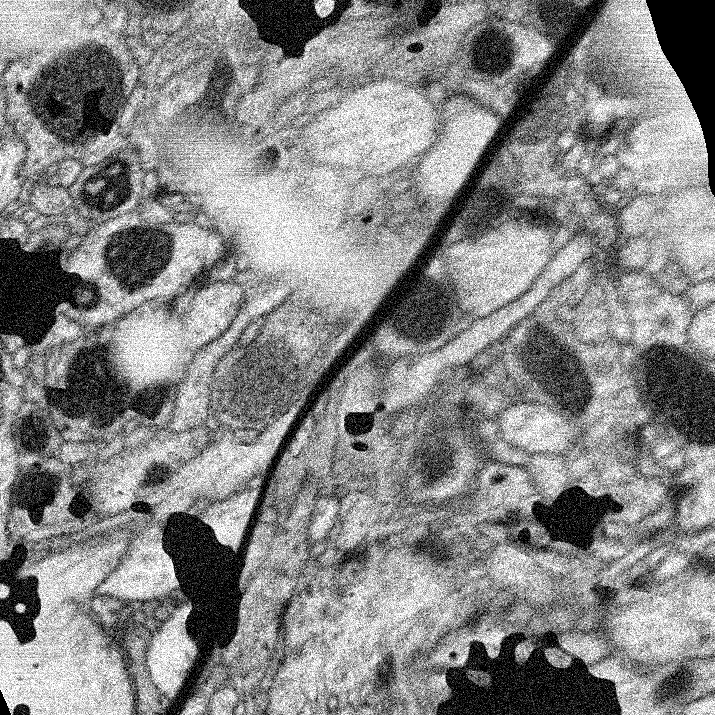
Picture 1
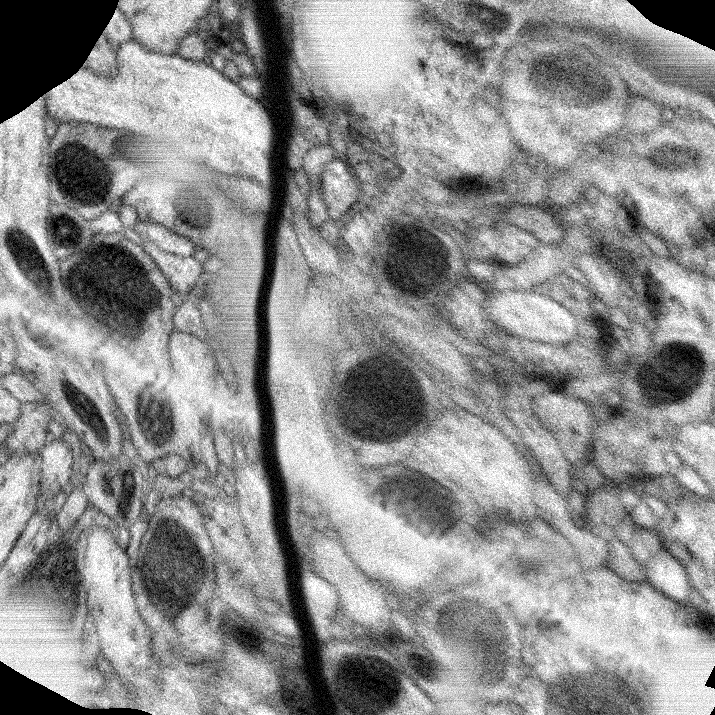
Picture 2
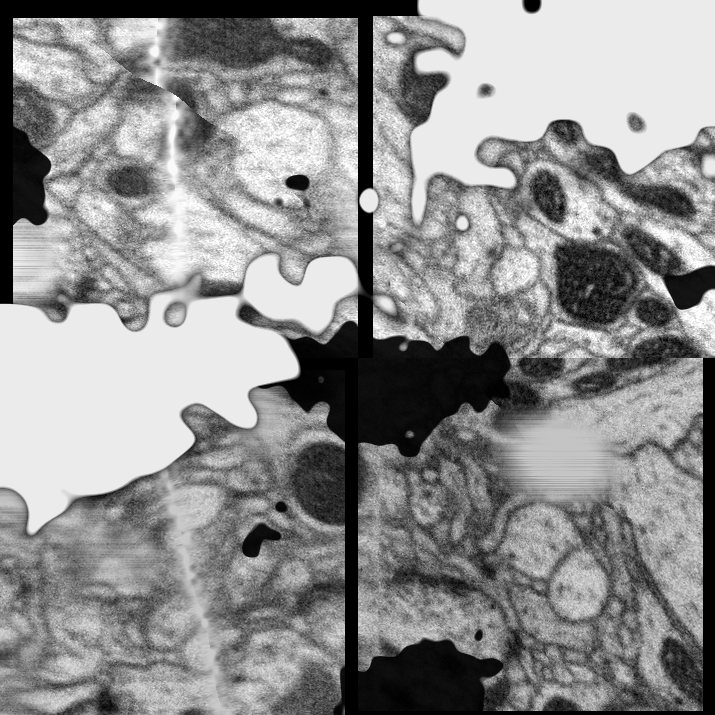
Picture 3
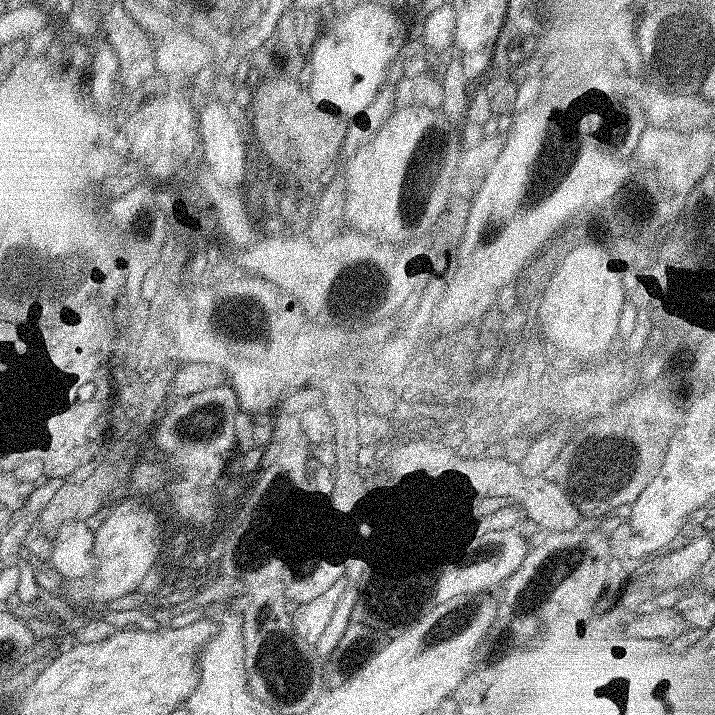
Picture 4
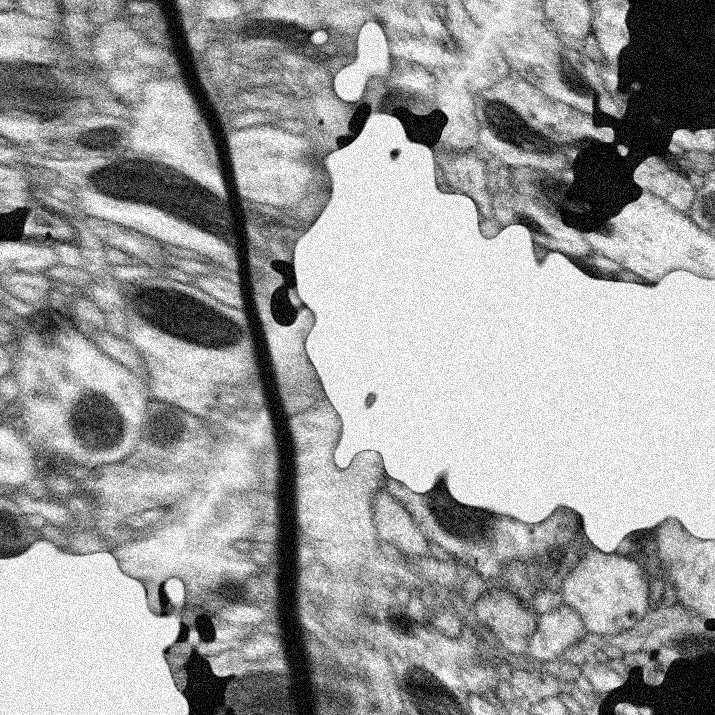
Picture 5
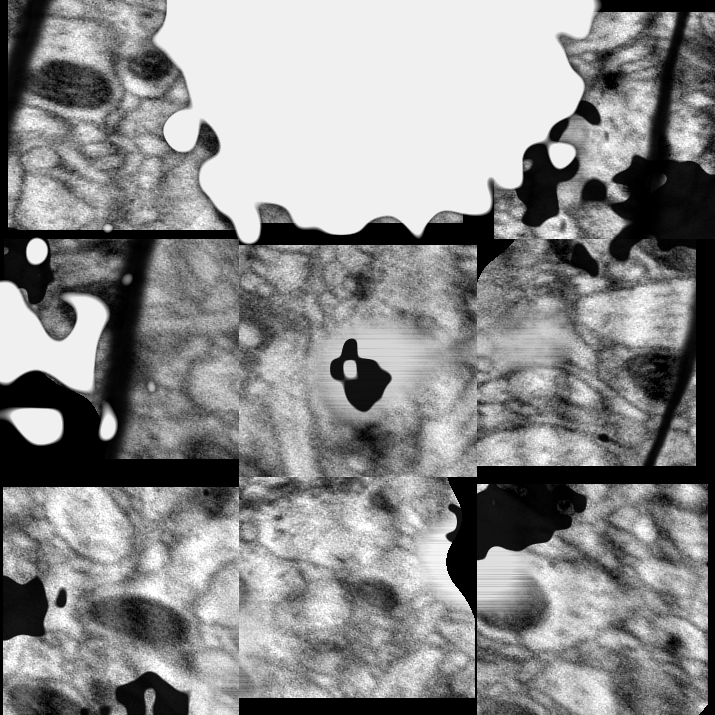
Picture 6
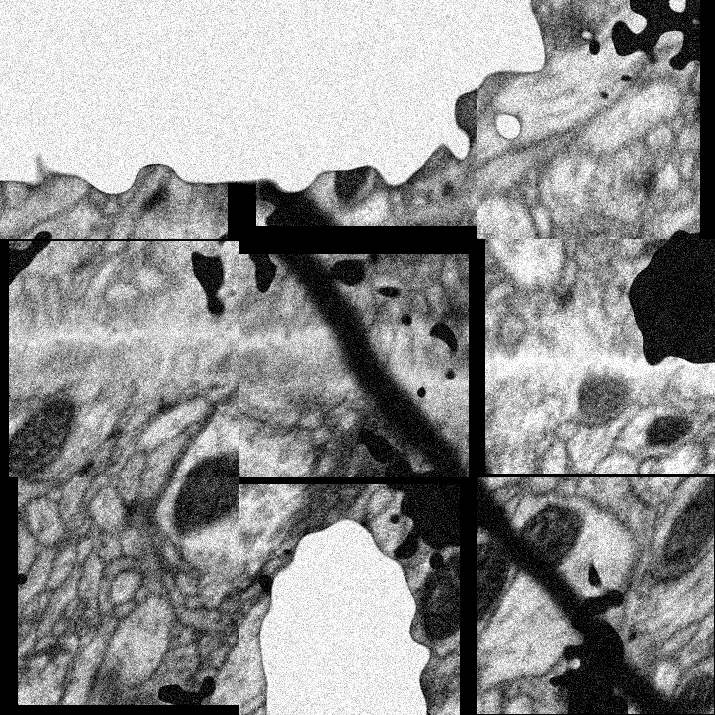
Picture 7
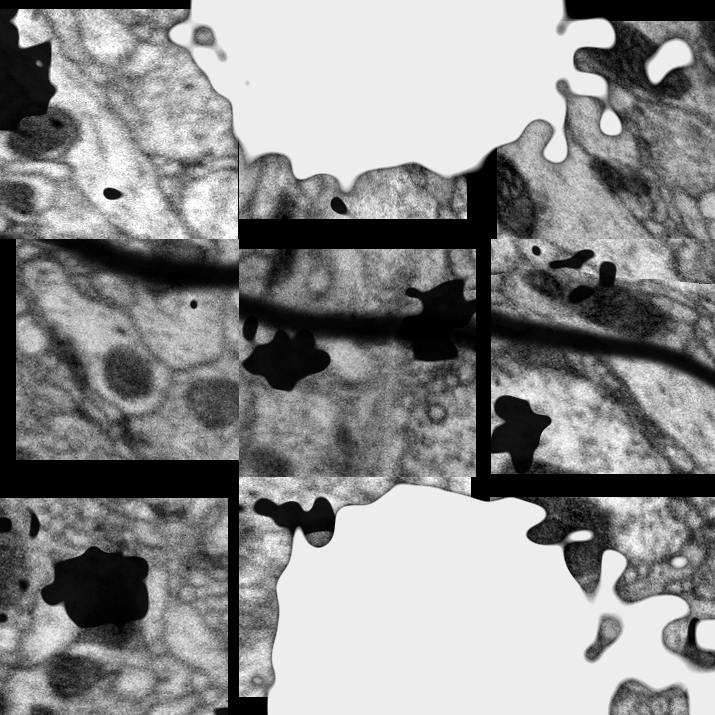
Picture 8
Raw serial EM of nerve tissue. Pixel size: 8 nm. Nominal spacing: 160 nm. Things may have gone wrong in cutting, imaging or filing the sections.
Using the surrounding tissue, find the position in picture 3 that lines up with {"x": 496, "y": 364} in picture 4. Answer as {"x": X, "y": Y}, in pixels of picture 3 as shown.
{"x": 345, "y": 227}

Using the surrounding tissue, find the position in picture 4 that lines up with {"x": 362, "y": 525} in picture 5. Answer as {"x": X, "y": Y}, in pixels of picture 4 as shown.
{"x": 188, "y": 350}

